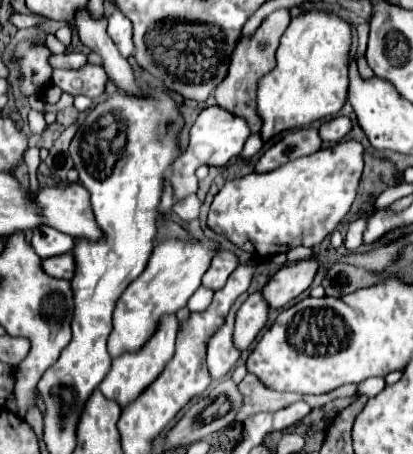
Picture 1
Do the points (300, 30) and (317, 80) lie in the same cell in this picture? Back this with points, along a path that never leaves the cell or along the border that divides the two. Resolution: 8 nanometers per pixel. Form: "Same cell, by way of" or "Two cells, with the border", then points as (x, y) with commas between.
Same cell, by way of (293, 46), (312, 77)

